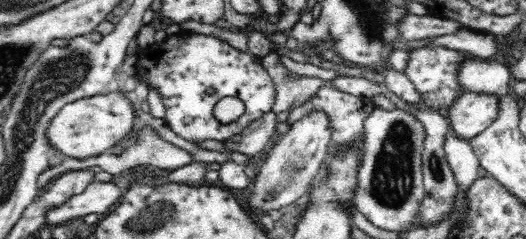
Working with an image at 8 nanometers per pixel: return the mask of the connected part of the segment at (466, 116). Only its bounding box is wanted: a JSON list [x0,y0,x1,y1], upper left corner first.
[447,92,498,141]

